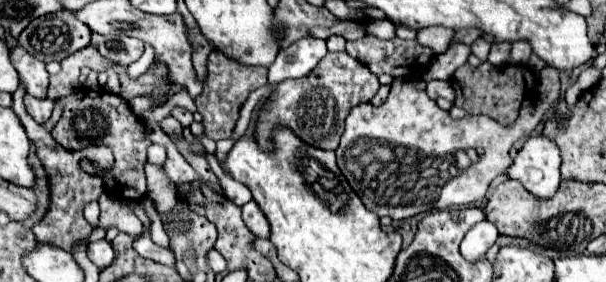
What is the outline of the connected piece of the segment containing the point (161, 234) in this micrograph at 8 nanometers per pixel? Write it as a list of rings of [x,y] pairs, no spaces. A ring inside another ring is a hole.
[[[144,197],[140,203],[144,203],[144,207],[146,207],[146,211],[148,211],[150,219],[152,219],[152,227],[150,227],[150,233],[148,233],[148,235],[152,237],[152,241],[154,241],[156,245],[168,249],[168,235],[166,235],[166,231],[164,231],[164,227],[162,227],[162,221],[160,221],[158,211],[154,209],[152,201],[150,201],[148,197]]]

